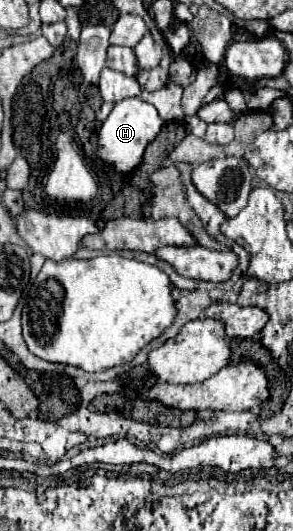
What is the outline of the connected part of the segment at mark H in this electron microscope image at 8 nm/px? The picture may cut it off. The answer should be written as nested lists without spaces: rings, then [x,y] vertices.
[[[137,97],[123,99],[123,101],[115,103],[113,111],[109,113],[109,117],[99,127],[97,155],[105,163],[109,163],[119,175],[127,175],[127,173],[135,171],[143,163],[145,149],[157,137],[161,125],[163,125],[163,121],[161,121],[157,109],[151,103],[145,103],[145,101],[137,99]]]

